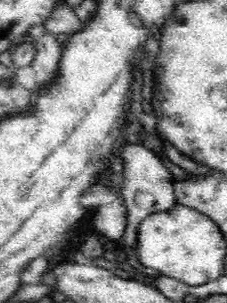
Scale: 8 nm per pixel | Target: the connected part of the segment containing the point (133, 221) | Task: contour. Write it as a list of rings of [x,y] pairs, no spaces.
[[[128,138],[120,147],[121,158],[124,164],[124,180],[121,184],[122,199],[127,210],[127,223],[123,238],[124,247],[136,249],[138,244],[137,230],[140,222],[156,212],[172,210],[178,201],[174,193],[174,180],[168,168],[154,151],[141,144],[133,144],[133,138]]]

